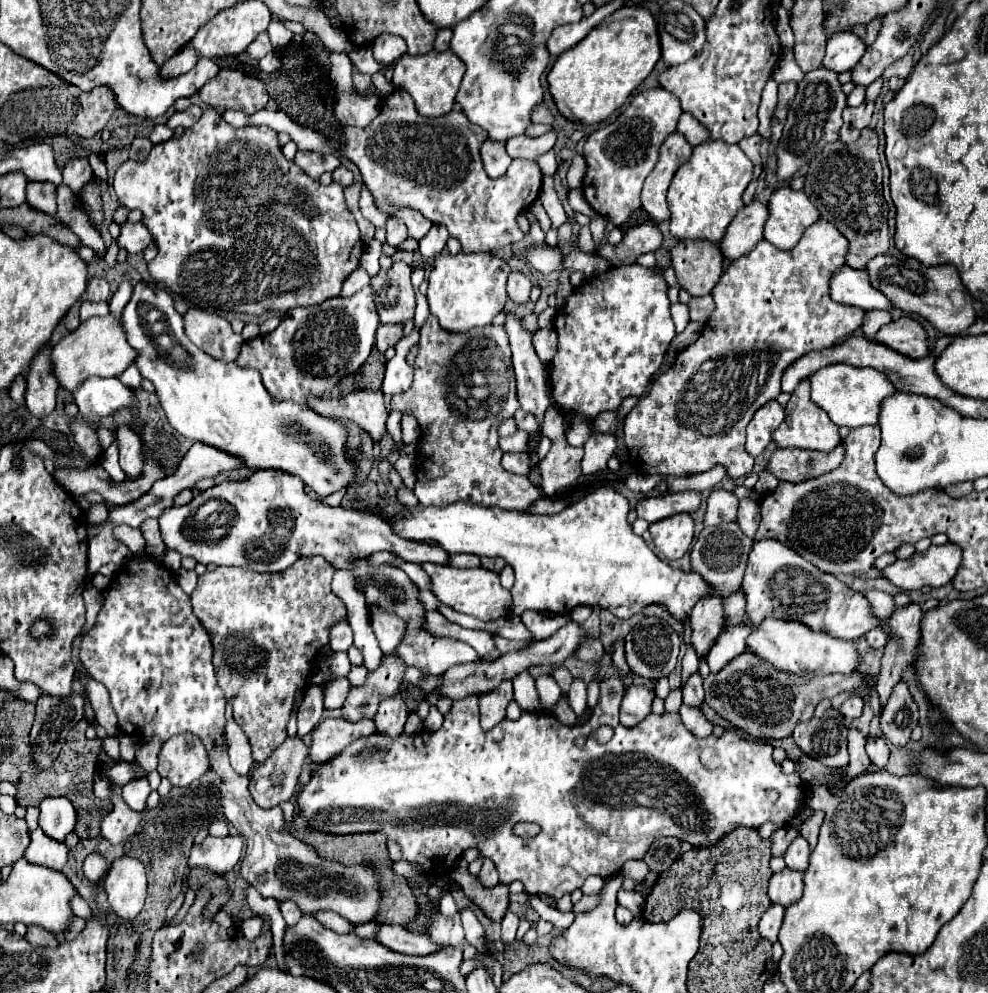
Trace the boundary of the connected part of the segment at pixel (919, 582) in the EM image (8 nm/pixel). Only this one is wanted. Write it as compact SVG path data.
M956 544L930 546L926 552L916 552L912 558L896 560L880 570L880 576L902 588L902 592L920 590L924 586L944 586L958 572L962 550Z

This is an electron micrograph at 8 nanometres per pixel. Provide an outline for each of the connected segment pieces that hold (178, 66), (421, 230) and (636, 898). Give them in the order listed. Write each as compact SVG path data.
M184 46L178 54L174 54L174 56L162 66L162 78L164 78L164 80L170 80L170 78L176 78L176 76L182 76L182 74L186 74L190 68L194 68L196 62L198 62L196 52L192 52L190 46Z
M414 210L396 212L392 218L402 220L408 226L408 236L414 238L414 240L422 240L428 234L428 230L430 230L430 222L422 214L418 214Z
M618 890L618 904L628 908L632 914L640 916L642 914L642 906L644 906L644 896L640 892L628 892L628 890Z

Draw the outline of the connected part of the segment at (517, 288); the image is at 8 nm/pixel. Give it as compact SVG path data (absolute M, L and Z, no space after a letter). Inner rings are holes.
M512 272L510 278L508 278L508 284L506 284L506 292L508 292L508 298L514 302L514 304L524 304L530 300L530 290L532 290L532 280L522 274L522 272Z

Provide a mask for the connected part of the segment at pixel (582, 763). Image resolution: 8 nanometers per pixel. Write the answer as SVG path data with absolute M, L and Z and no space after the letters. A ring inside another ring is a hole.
M604 690L604 698L598 700L596 708L590 710L588 720L580 726L566 726L562 722L558 722L558 718L552 712L522 712L522 716L518 720L502 720L498 726L494 726L492 730L482 730L480 728L480 716L478 716L478 696L468 696L466 700L456 700L452 702L452 710L444 716L444 724L438 732L418 732L414 736L398 736L398 740L386 740L384 736L366 736L362 740L356 740L354 744L350 744L346 748L346 752L342 752L340 756L336 756L334 760L322 764L322 768L318 768L310 780L302 786L302 792L298 794L298 806L302 816L308 818L308 826L322 830L322 832L332 832L332 834L356 834L356 832L382 832L386 836L386 846L388 846L388 854L390 860L406 860L410 864L418 864L422 868L422 872L428 874L440 874L440 872L448 872L452 870L454 862L464 854L464 850L468 848L478 848L482 852L484 858L490 858L496 864L496 870L500 874L500 882L502 884L512 884L514 880L520 880L524 884L524 890L528 894L546 894L552 896L556 900L560 900L564 894L572 894L574 890L582 888L584 880L588 876L600 876L600 878L610 878L612 874L616 874L624 862L628 860L642 860L644 854L648 852L650 844L660 838L660 836L674 836L682 842L690 842L692 846L714 846L720 838L724 838L728 832L732 832L738 826L748 826L748 828L760 828L764 822L774 822L780 828L784 828L794 816L796 812L802 808L806 792L804 792L804 784L798 778L798 774L784 774L782 768L772 760L772 746L768 742L762 740L746 740L742 736L738 736L734 730L726 730L722 738L716 736L708 736L698 740L694 734L690 734L690 730L682 724L680 714L670 714L664 712L662 716L650 714L646 716L646 720L642 720L640 724L636 724L634 728L626 728L620 724L620 700L622 694L614 694L610 690ZM600 726L610 726L614 730L614 736L610 738L610 742L606 744L598 744L592 736L592 732ZM584 736L584 748L576 746L576 738ZM518 822L536 822L542 832L536 838L528 838L522 840L514 834L514 826Z

